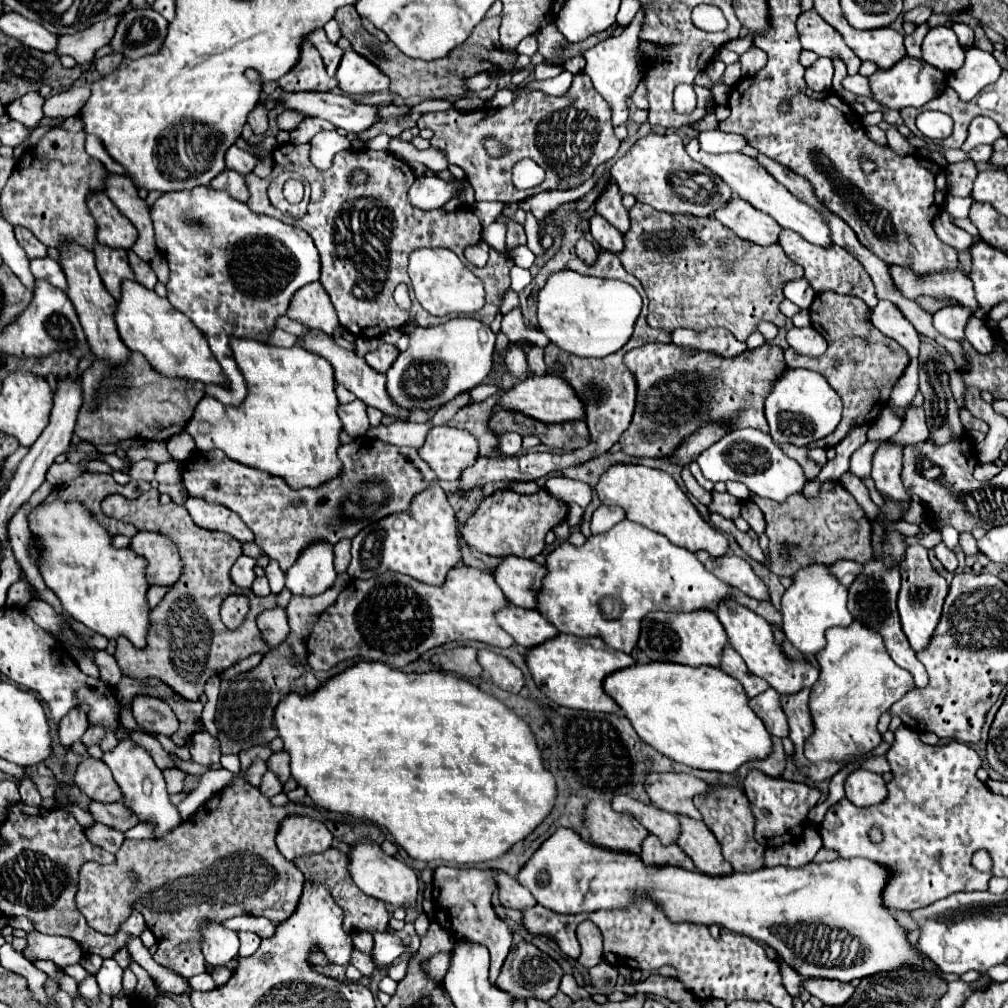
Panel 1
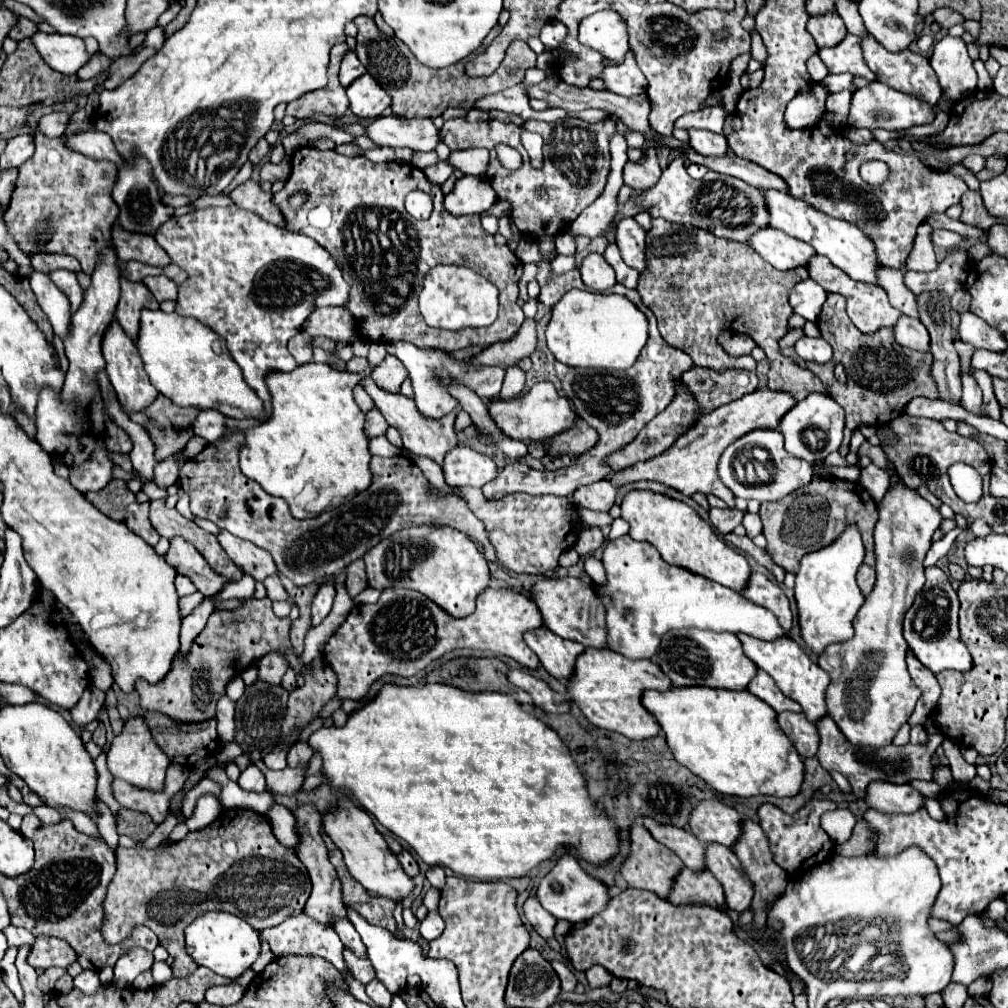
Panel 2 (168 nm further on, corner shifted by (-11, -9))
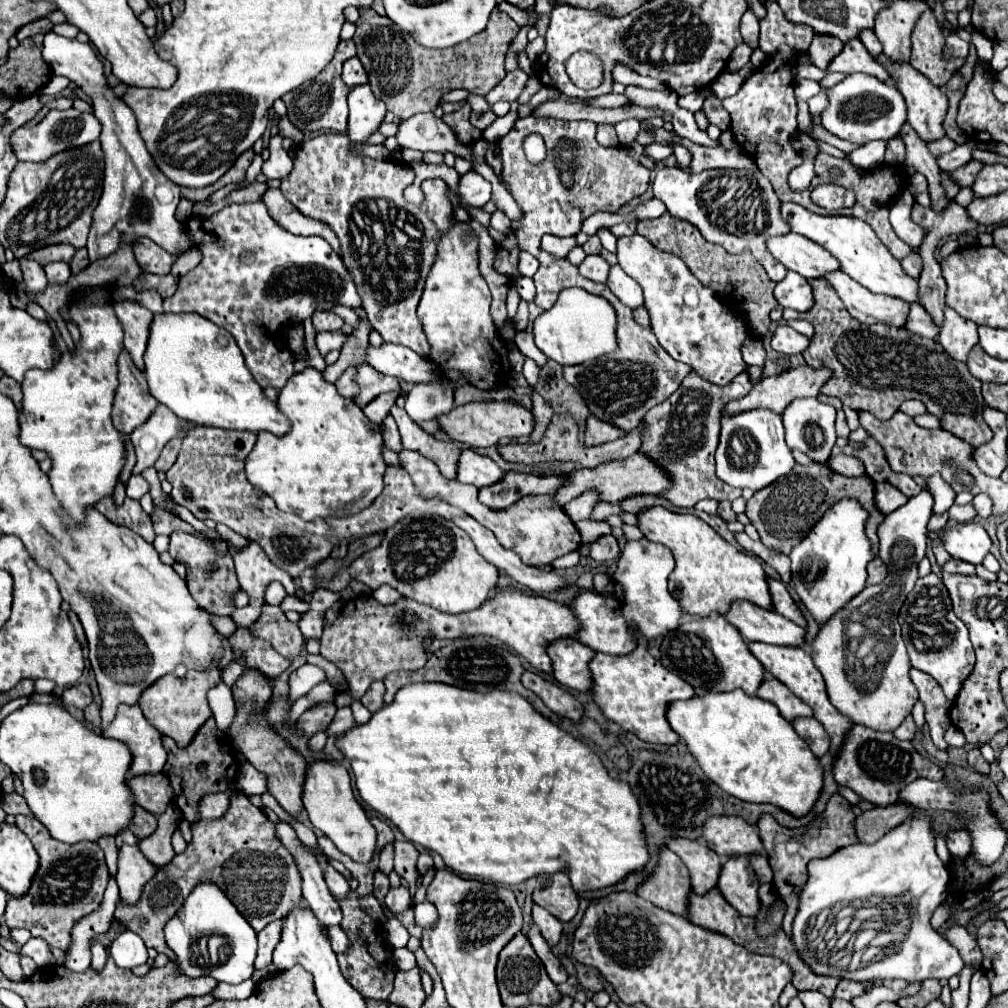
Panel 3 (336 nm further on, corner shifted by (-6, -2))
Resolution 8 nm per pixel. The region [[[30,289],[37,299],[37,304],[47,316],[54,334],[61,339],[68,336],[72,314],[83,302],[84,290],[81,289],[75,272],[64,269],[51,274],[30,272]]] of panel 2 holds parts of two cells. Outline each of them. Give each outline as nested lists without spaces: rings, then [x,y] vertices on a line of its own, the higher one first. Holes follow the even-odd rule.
[[[61,269],[53,271],[49,274],[49,277],[53,281],[53,284],[57,286],[57,289],[67,296],[70,303],[70,314],[75,314],[77,308],[83,302],[84,295],[84,290],[79,285],[76,273]]]
[[[38,271],[30,272],[28,275],[30,289],[37,299],[37,304],[47,316],[47,320],[54,331],[54,334],[61,339],[68,336],[70,321],[70,303],[67,296],[57,289],[48,273]]]

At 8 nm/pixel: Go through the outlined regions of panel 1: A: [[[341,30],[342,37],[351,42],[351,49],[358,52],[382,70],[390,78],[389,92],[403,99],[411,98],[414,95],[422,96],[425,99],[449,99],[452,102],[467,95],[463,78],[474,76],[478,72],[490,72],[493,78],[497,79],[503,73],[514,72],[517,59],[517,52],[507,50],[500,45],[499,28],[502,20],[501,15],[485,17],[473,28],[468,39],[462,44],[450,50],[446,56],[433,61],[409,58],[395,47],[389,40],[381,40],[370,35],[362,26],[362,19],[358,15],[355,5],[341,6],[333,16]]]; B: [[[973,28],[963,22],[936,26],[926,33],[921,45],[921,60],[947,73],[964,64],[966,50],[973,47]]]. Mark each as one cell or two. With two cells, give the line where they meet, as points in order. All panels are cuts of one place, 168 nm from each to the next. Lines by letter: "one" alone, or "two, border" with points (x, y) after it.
A: one
B: two, border (948, 27), (955, 34), (959, 43), (966, 49)

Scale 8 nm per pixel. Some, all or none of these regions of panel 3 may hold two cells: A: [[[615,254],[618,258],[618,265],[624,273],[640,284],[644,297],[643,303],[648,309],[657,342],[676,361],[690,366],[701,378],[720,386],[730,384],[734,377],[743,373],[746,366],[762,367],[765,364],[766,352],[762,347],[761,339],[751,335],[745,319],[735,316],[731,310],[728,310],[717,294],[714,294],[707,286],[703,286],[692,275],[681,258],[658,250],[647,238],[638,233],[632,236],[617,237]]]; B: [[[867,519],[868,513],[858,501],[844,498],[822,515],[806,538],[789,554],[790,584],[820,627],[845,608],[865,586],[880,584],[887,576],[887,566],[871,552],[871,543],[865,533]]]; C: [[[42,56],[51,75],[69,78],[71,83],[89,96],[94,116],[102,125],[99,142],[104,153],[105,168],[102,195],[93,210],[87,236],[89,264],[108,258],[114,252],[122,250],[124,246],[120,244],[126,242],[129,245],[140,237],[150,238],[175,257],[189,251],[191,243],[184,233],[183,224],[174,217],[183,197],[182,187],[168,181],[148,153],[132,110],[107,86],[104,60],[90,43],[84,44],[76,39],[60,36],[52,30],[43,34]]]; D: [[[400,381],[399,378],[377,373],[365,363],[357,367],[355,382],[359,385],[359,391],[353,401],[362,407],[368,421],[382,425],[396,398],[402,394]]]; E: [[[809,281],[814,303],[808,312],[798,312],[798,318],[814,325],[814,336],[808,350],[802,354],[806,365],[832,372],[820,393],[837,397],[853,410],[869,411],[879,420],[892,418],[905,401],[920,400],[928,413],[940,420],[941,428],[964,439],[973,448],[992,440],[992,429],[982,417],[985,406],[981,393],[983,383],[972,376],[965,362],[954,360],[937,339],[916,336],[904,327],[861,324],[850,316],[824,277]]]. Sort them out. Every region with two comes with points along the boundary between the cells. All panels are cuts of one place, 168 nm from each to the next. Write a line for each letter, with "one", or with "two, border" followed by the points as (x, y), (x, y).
A: two, border (751, 336), (740, 347), (741, 357), (747, 365)
B: two, border (875, 555), (866, 565), (867, 584)
C: one
D: two, border (400, 389), (382, 392), (362, 407)
E: one

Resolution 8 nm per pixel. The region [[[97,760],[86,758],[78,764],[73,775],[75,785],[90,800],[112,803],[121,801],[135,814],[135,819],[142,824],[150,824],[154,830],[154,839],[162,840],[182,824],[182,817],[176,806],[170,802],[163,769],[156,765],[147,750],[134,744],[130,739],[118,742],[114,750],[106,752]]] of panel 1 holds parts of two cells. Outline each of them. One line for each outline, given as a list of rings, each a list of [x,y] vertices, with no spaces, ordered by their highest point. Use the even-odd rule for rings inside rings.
[[[130,739],[118,742],[114,750],[106,752],[101,757],[110,768],[114,781],[120,787],[121,803],[135,814],[135,819],[142,824],[150,824],[154,830],[154,839],[162,840],[182,824],[182,817],[176,806],[170,802],[163,769],[156,765],[147,750],[134,744]]]
[[[89,757],[82,760],[75,773],[73,775],[75,785],[90,800],[102,803],[122,801],[120,787],[102,759]]]

